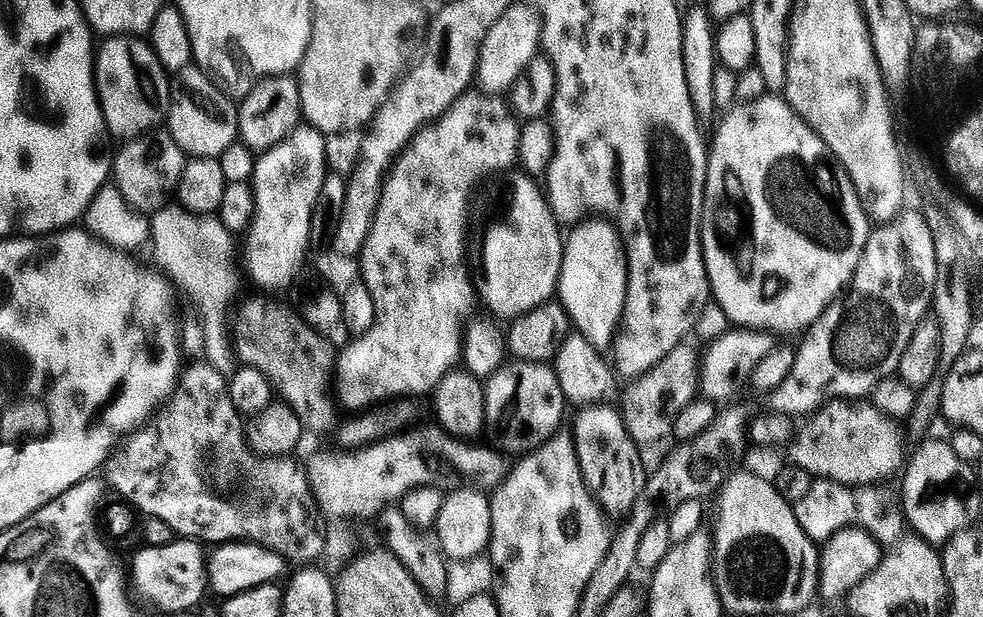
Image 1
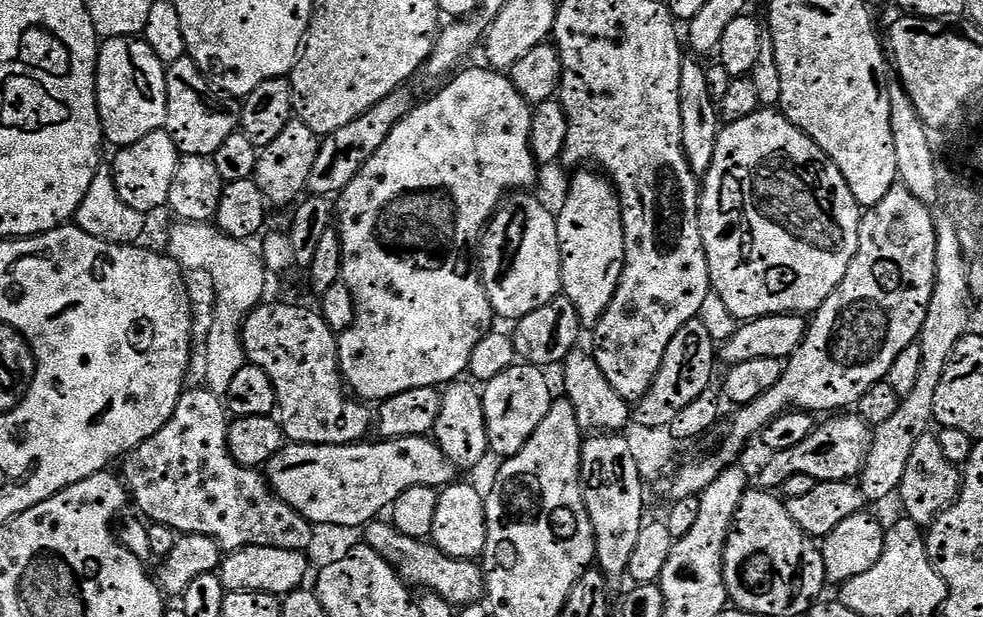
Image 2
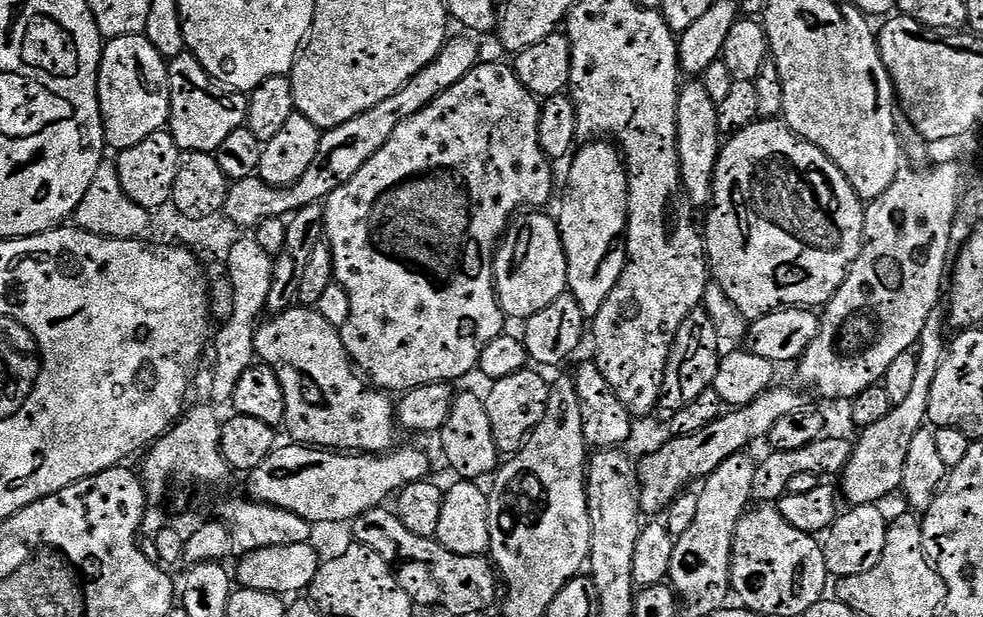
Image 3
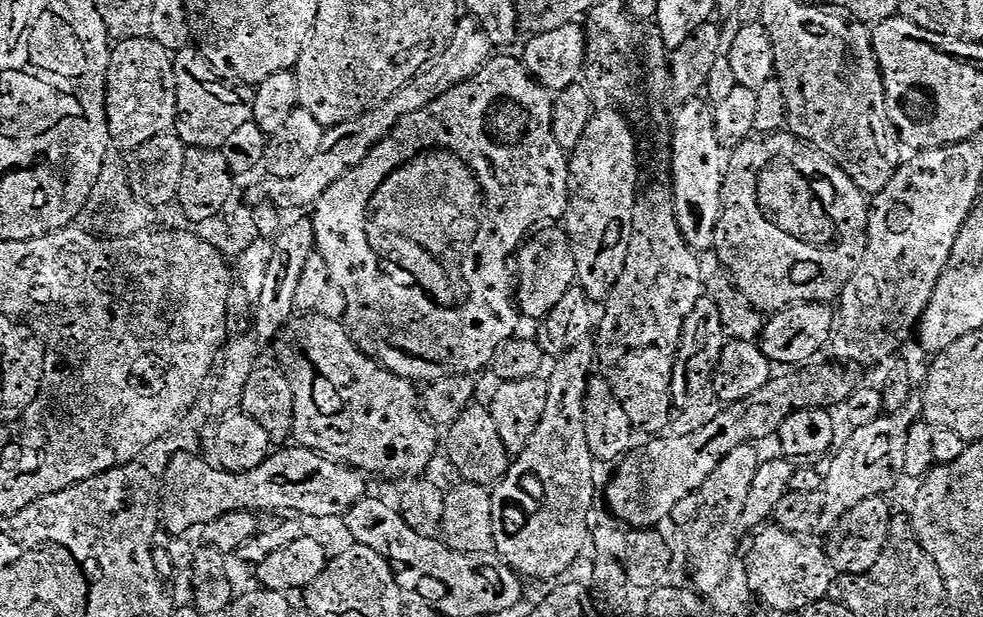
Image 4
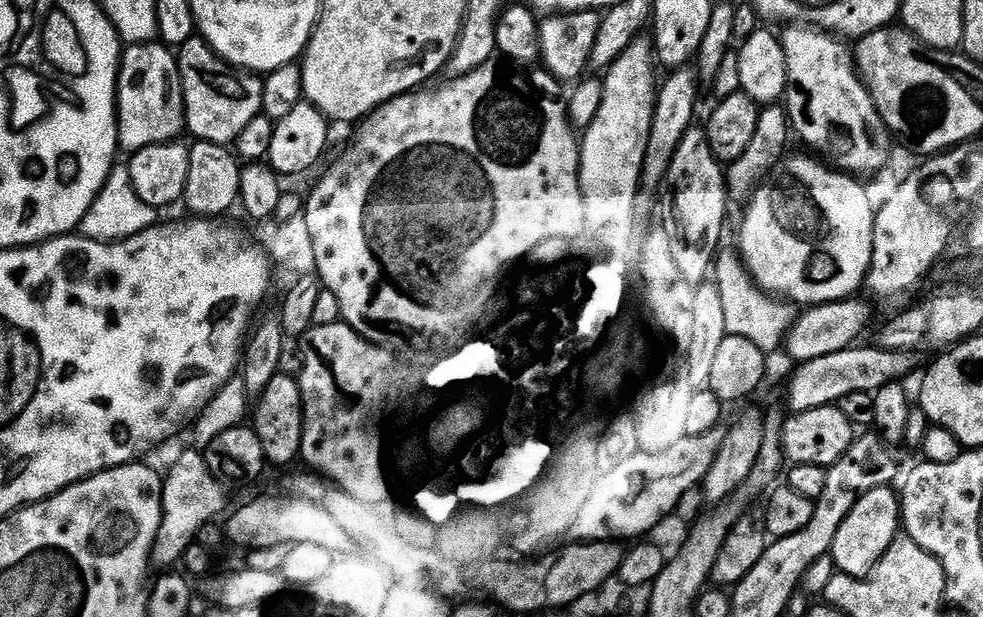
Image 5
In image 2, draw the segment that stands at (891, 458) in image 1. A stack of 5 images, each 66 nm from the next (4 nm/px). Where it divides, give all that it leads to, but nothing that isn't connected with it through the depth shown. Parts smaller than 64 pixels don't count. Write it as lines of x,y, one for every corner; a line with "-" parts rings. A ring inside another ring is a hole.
836,414
825,419
828,420
825,424
817,423
806,442
798,442
798,446
790,446
790,450
769,455
768,465
760,472
759,487
764,490
779,489
791,475
799,472
822,474
826,480
855,481
868,461
874,432
863,416
848,415
852,414

